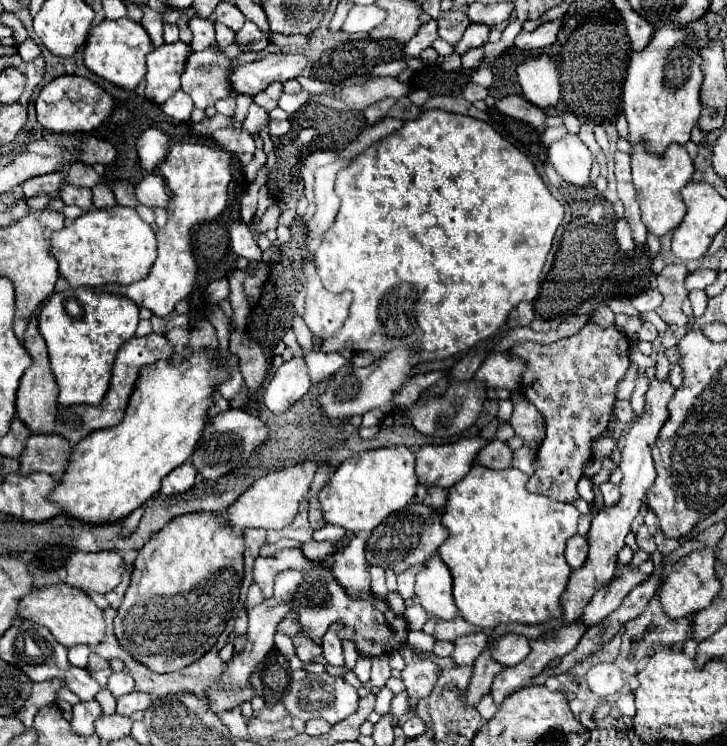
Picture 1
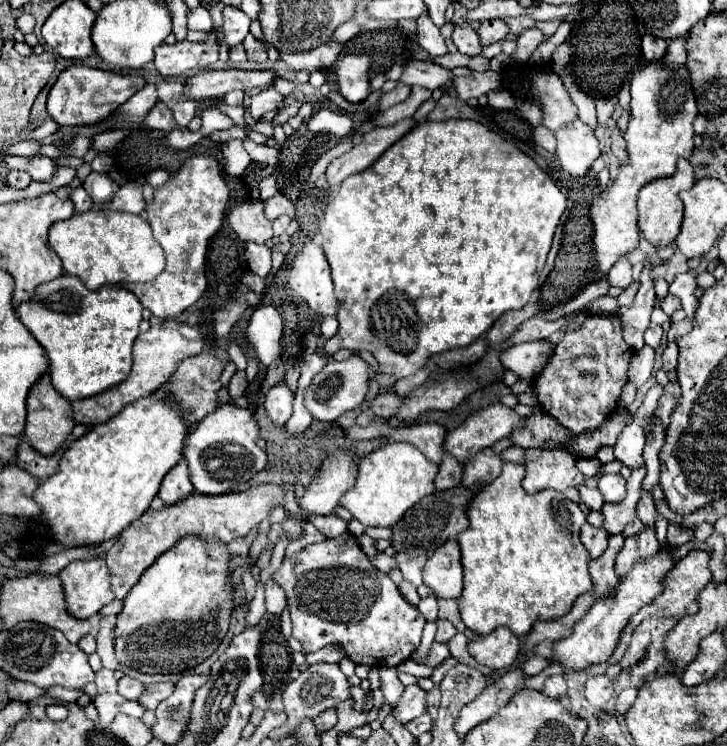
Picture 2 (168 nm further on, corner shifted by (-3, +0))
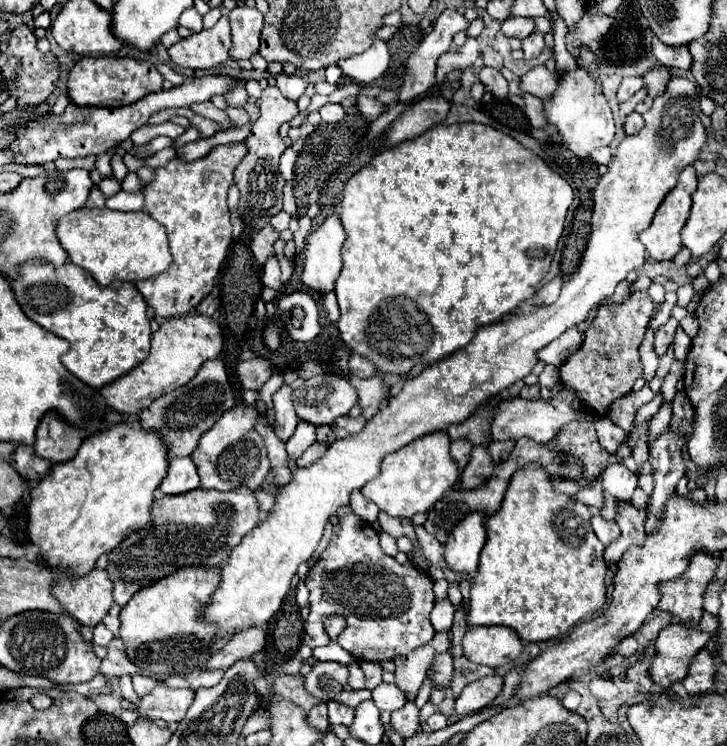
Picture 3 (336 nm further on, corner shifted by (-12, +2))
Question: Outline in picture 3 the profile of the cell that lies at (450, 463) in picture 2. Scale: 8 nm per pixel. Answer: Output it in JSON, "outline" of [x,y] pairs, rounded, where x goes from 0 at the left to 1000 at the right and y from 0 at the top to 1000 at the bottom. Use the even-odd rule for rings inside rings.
{"outline":[[[630,588],[630,591],[624,591],[622,599],[619,599],[619,610],[622,610],[622,615],[627,618],[633,634],[638,631],[641,621],[644,621],[644,615],[646,615],[646,605],[649,605],[649,594],[641,591],[641,588]]]}

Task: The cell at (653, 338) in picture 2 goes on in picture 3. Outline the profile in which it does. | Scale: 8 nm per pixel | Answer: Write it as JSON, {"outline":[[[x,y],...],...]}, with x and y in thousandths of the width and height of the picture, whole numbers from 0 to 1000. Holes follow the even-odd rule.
{"outline":[[[922,425],[922,428],[902,444],[902,449],[900,449],[900,452],[902,452],[902,454],[900,454],[900,468],[902,468],[905,476],[913,476],[916,468],[924,462],[930,441],[933,441],[933,430],[930,430],[927,425]]]}

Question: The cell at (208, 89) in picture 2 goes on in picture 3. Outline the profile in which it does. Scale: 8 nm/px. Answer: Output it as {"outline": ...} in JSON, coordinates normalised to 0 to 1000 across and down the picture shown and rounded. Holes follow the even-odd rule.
{"outline":[[[278,101],[267,103],[261,109],[253,109],[248,117],[223,119],[215,125],[201,127],[198,133],[160,146],[143,146],[143,143],[105,143],[96,138],[91,149],[83,157],[61,154],[52,162],[39,165],[39,170],[22,173],[22,192],[14,194],[14,200],[22,205],[22,218],[33,221],[63,221],[77,216],[80,210],[121,210],[121,208],[140,208],[165,189],[176,186],[182,176],[201,168],[204,160],[212,151],[220,151],[231,143],[264,143],[270,138],[283,138],[297,127],[311,127],[330,106],[314,103],[314,101]]]}

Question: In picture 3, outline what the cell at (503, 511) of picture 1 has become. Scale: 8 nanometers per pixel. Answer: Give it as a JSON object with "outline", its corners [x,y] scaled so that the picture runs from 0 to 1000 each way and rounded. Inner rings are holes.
{"outline":[[[743,626],[713,629],[688,682],[669,696],[669,728],[660,741],[657,768],[646,787],[646,822],[649,838],[693,838],[707,843],[721,859],[754,859],[773,854],[798,830],[812,827],[834,806],[834,757],[828,749],[831,731],[823,725],[812,706],[814,688],[809,677],[790,672],[784,664],[762,655],[757,637]]]}

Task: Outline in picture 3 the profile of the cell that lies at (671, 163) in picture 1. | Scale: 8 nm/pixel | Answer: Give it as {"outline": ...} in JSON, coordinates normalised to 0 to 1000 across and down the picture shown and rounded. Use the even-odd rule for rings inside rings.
{"outline":[[[946,221],[938,232],[935,232],[935,240],[933,240],[933,248],[913,264],[913,269],[908,272],[900,294],[897,294],[897,302],[880,315],[880,323],[886,326],[886,331],[891,334],[891,339],[905,347],[905,350],[913,350],[913,347],[927,347],[927,342],[938,334],[938,320],[935,320],[935,310],[946,294],[946,286],[949,286],[949,275],[952,275],[952,267],[949,261],[955,259],[957,253],[957,245],[960,245],[960,235],[957,235],[957,227],[952,221]]]}

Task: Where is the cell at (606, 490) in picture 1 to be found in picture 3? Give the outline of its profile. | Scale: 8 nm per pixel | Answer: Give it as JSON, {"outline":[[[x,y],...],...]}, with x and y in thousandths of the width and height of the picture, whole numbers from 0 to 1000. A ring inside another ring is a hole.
{"outline":[[[836,623],[831,637],[831,658],[853,672],[864,672],[875,655],[875,634],[861,623]]]}

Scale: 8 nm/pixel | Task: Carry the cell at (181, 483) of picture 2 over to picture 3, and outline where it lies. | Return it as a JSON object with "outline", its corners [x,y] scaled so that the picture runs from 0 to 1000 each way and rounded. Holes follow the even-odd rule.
{"outline":[[[234,615],[231,637],[217,653],[223,664],[245,664],[245,661],[259,661],[270,655],[275,647],[272,631],[264,621],[264,615]]]}

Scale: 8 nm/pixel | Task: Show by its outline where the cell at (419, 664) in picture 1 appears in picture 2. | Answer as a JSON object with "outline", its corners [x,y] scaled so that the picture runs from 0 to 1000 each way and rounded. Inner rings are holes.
{"outline":[[[563,918],[563,921],[557,921],[557,929],[549,937],[549,942],[543,945],[541,956],[552,972],[560,972],[571,961],[582,958],[585,950],[587,950],[587,929],[576,918]]]}

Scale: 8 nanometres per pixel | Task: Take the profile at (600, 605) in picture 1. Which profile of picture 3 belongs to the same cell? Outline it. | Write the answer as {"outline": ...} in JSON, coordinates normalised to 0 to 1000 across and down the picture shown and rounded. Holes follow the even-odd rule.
{"outline":[[[913,578],[905,591],[894,599],[894,623],[900,629],[900,661],[891,674],[891,698],[886,701],[889,717],[908,706],[908,690],[913,690],[913,674],[919,674],[924,658],[941,637],[941,618],[935,599],[930,597],[933,583]]]}

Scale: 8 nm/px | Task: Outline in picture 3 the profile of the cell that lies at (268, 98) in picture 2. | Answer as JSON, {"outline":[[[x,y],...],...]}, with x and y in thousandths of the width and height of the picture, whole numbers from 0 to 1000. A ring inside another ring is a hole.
{"outline":[[[366,117],[360,122],[360,130],[358,130],[358,157],[347,168],[347,176],[344,176],[344,181],[336,189],[338,197],[341,197],[341,208],[330,216],[330,221],[322,229],[322,240],[325,240],[325,248],[330,253],[327,283],[330,283],[333,299],[344,310],[349,304],[360,304],[360,302],[371,299],[371,291],[388,283],[388,251],[391,251],[391,240],[385,237],[382,216],[385,216],[385,208],[393,200],[393,192],[385,186],[382,170],[388,165],[404,160],[407,154],[410,154],[407,135],[393,133],[382,122],[382,117]]]}

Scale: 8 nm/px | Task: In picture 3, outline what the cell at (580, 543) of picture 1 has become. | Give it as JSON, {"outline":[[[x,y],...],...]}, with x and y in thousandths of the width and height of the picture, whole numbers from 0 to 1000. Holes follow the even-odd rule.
{"outline":[[[825,690],[814,693],[814,709],[817,709],[820,720],[823,720],[831,731],[836,731],[836,728],[842,728],[842,725],[847,725],[847,723],[853,720],[853,709],[850,709],[847,698],[834,698],[834,696],[825,693]]]}

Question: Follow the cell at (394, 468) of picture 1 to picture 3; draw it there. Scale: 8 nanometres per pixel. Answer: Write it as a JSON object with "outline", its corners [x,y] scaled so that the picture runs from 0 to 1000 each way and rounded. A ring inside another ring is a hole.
{"outline":[[[600,578],[569,588],[539,610],[531,610],[523,621],[523,637],[495,658],[536,693],[567,693],[572,688],[586,688],[619,653],[624,653],[627,645],[630,629],[619,613],[619,588],[611,578]]]}

